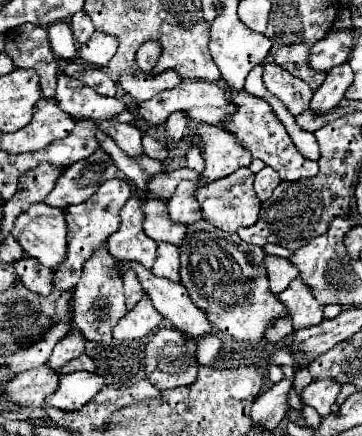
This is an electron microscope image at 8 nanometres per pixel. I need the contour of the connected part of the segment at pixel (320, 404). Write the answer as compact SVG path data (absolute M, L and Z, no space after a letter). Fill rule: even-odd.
M313 380L309 386L303 388L301 402L305 406L315 408L325 418L331 414L331 406L335 404L339 390L341 390L341 386L333 380Z

